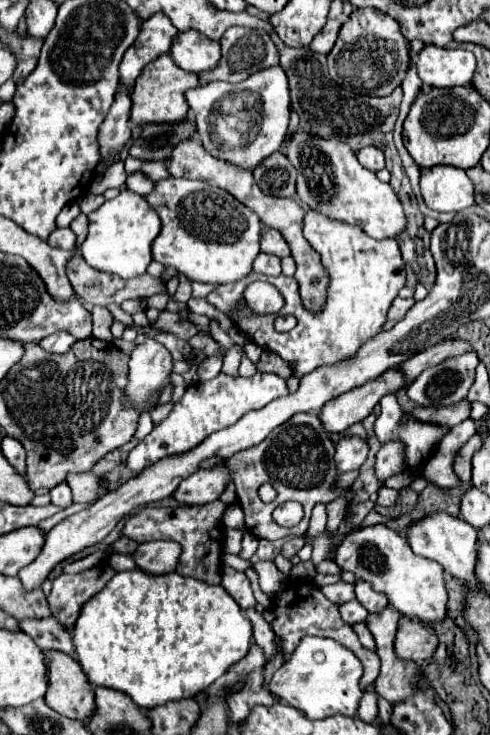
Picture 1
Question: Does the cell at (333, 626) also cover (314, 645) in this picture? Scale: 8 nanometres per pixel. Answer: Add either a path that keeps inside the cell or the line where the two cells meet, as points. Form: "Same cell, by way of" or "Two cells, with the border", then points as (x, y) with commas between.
Two cells, with the border (284, 660), (288, 660), (291, 657), (299, 642), (308, 635), (329, 637), (336, 640), (339, 644), (352, 650), (358, 658)

